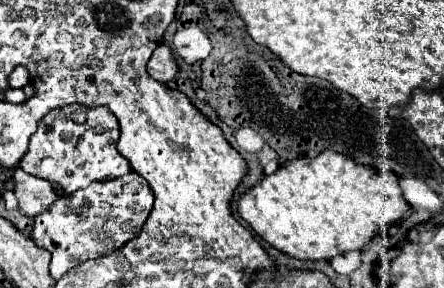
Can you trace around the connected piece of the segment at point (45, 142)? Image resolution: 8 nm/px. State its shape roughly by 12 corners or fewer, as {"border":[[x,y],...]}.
{"border":[[57,108],[19,168],[73,194],[131,170],[107,108]]}

